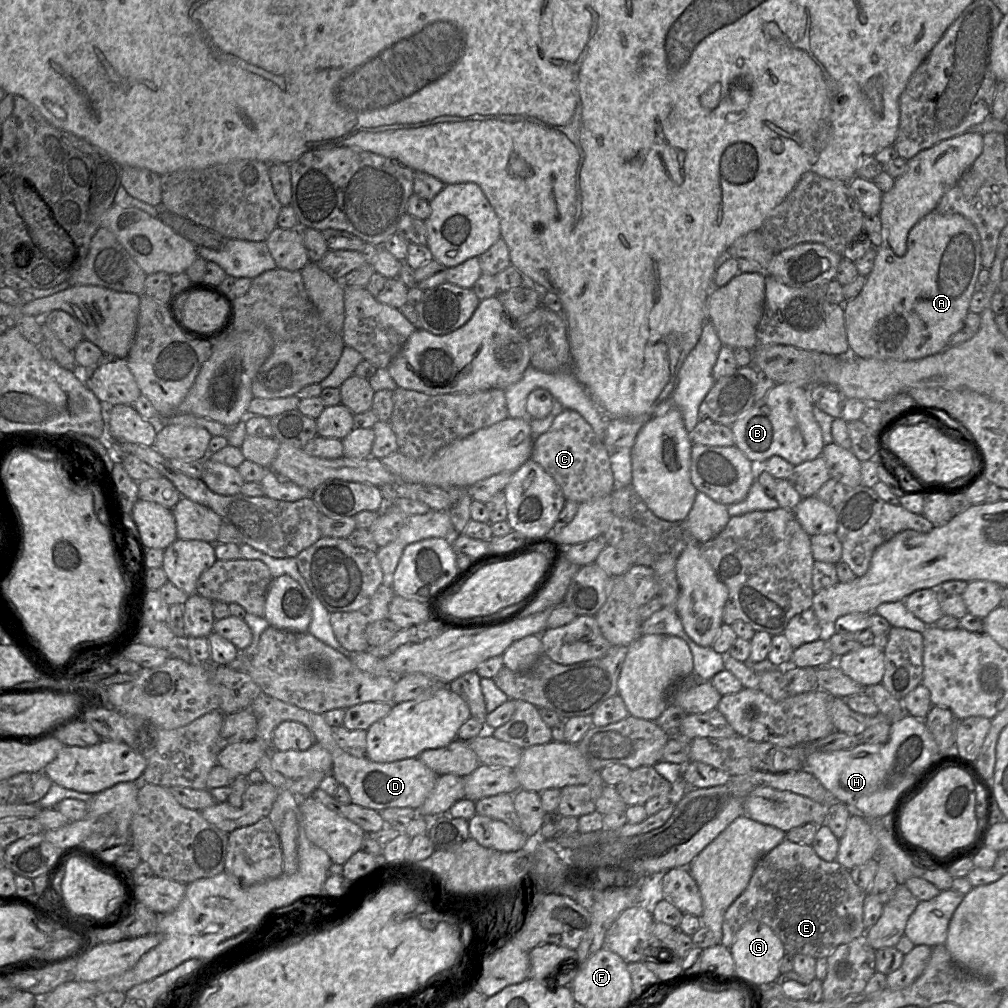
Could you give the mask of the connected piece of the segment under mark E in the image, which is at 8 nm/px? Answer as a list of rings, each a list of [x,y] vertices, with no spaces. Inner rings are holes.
[[[784,839],[759,860],[747,888],[725,912],[720,943],[730,948],[740,928],[748,921],[756,920],[766,924],[777,934],[786,954],[827,958],[838,946],[866,933],[863,921],[866,894],[854,882],[850,871],[836,860],[827,862],[816,854],[811,845]]]

